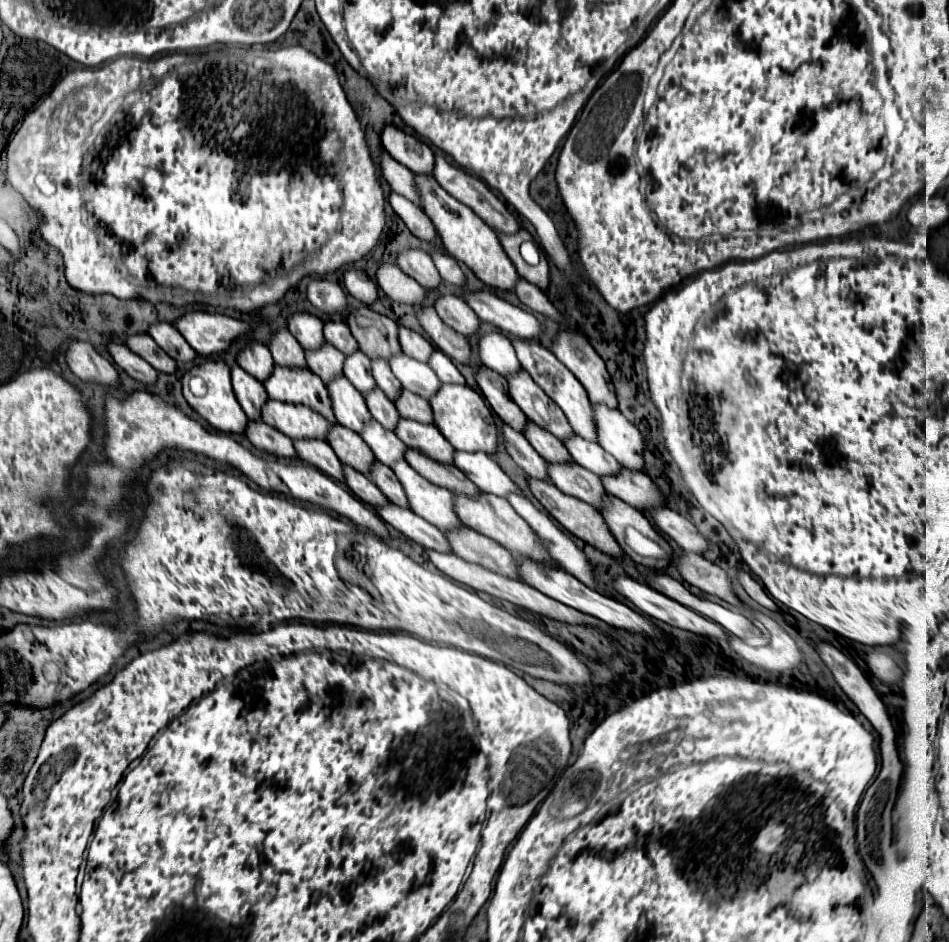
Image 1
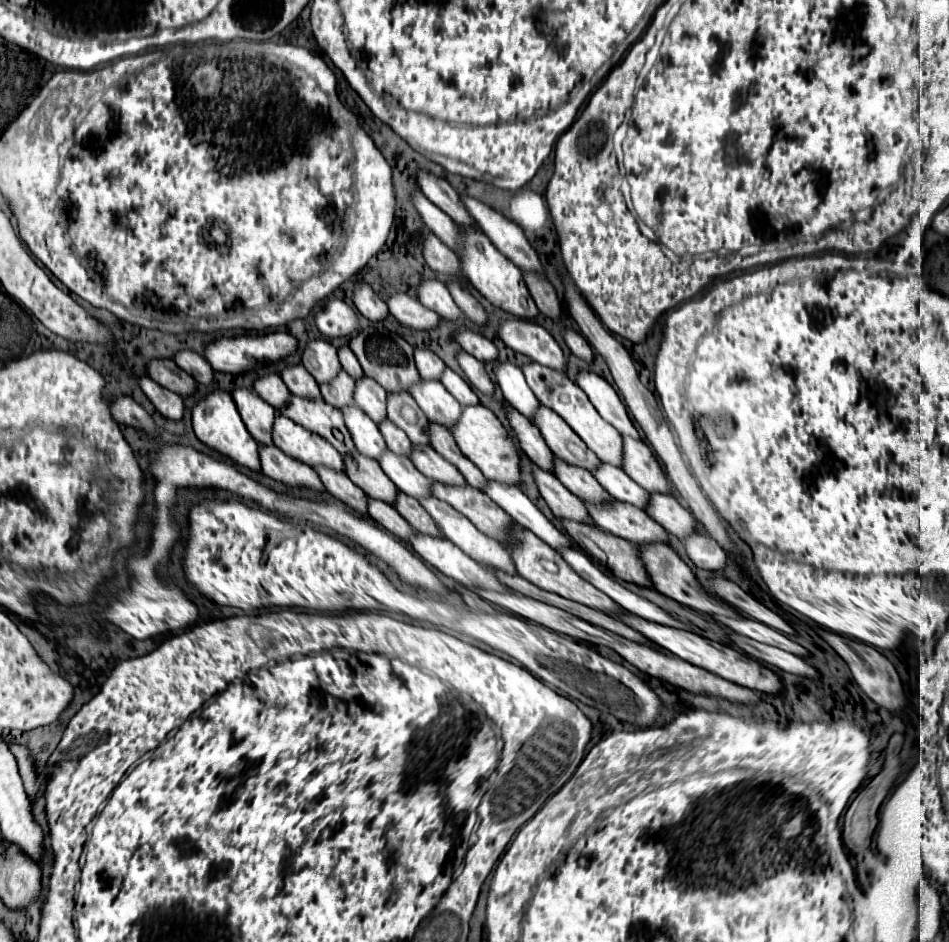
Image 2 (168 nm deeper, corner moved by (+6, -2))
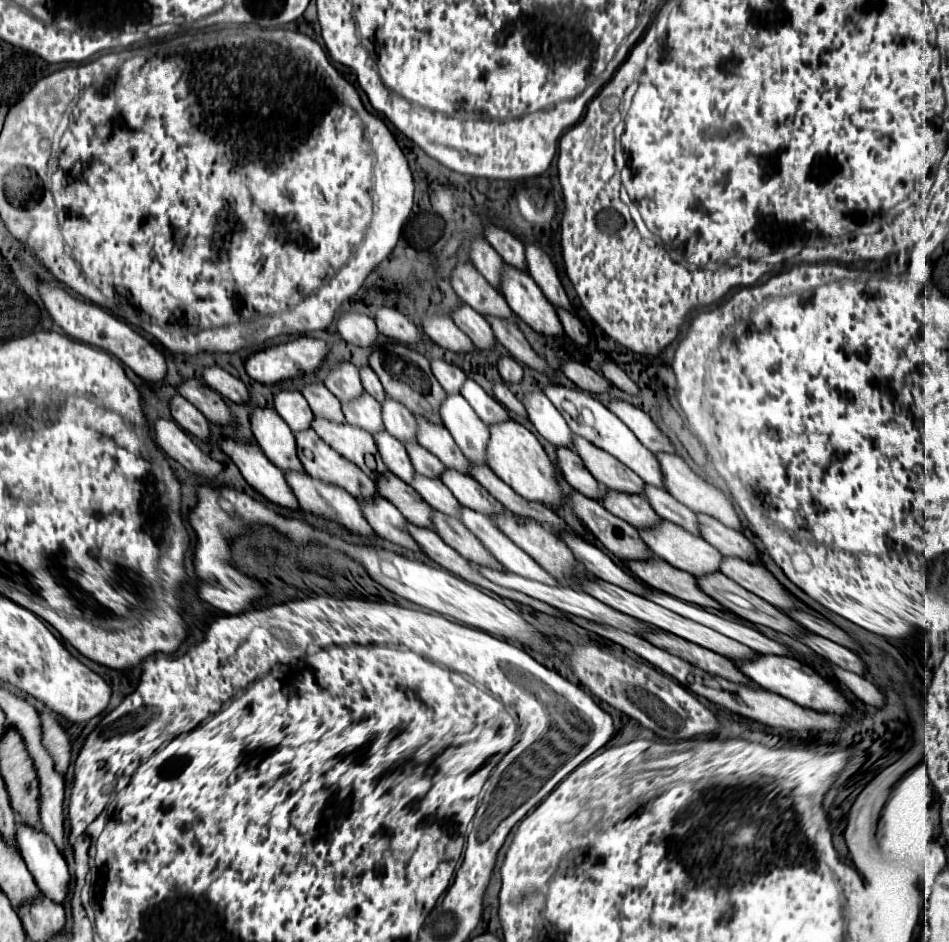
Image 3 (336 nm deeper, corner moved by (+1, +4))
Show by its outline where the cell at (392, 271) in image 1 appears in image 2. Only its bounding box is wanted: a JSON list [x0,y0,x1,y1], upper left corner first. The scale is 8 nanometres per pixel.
[388,293,440,329]

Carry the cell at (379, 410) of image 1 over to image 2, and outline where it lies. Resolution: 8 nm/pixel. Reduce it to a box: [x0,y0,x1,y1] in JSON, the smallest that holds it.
[378,419,412,457]

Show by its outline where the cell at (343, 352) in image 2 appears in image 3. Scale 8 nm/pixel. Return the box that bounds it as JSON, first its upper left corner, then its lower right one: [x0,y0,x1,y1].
[361,367,387,403]

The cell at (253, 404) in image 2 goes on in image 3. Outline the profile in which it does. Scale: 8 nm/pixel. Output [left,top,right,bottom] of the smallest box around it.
[251,407,303,473]

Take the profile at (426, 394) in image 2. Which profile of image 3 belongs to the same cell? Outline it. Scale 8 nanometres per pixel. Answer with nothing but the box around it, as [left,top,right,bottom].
[441,395,487,467]

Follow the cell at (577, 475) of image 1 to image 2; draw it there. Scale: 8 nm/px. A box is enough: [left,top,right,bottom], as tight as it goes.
[582,501,668,543]

